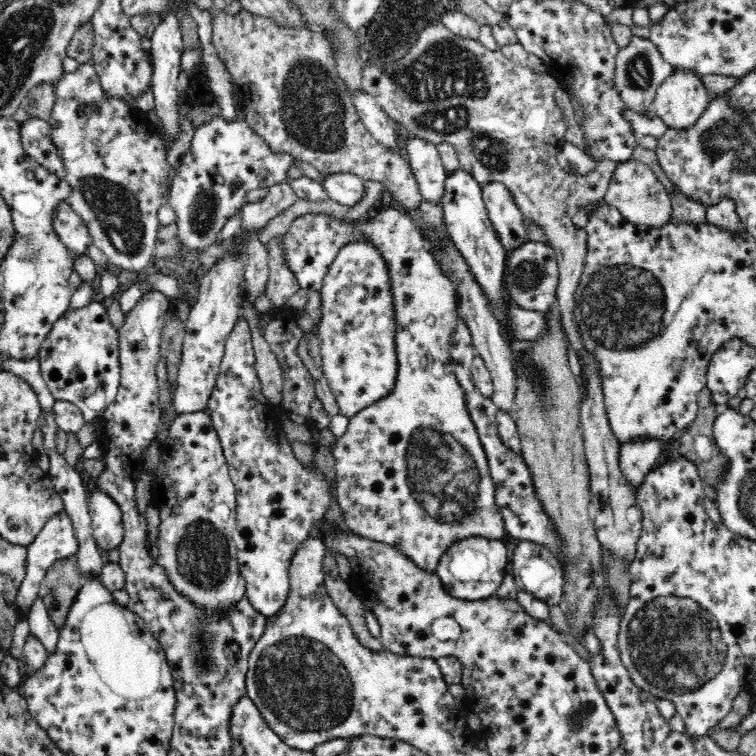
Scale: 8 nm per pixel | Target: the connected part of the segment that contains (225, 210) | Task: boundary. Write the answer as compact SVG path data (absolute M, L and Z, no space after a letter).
M220 116L194 128L189 150L180 166L171 171L165 203L176 214L179 260L204 252L220 236L224 224L248 204L246 194L256 188L288 181L286 172L293 164L288 155L272 153L264 139L244 120L226 122Z

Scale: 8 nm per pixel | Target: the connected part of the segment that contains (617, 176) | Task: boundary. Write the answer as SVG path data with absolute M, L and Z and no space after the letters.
M628 160L616 165L605 195L603 203L615 207L633 223L660 226L673 217L670 192L666 191L666 187L656 178L656 174L638 160Z

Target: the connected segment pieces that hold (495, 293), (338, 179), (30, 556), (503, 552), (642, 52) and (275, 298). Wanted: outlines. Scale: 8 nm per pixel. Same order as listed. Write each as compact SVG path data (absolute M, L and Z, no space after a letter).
M461 168L450 172L444 185L441 210L447 234L458 251L468 261L471 272L480 284L480 288L484 289L486 297L492 301L500 329L504 332L504 310L507 302L501 283L504 278L508 251L499 243L496 229L488 217L483 200L483 185L478 183L478 180L470 172Z
M350 172L324 174L320 186L327 196L340 206L354 206L364 196L364 182Z
M66 512L58 513L55 517L50 518L48 522L44 523L44 526L40 529L40 532L34 537L32 542L29 542L26 546L26 564L25 564L25 575L20 583L16 604L25 613L34 600L39 597L39 586L44 580L44 576L47 570L57 560L68 558L68 556L74 556L78 552L78 537L74 530L73 522Z
M472 537L450 546L443 554L435 573L452 598L472 602L495 596L507 574L506 568L508 548L505 543Z
M631 34L629 43L620 47L616 58L616 86L619 87L620 95L633 111L644 114L652 109L656 91L659 86L676 73L679 68L664 60L663 54L658 50L658 45L652 39L642 38Z
M272 238L266 244L266 248L268 251L269 276L265 291L272 306L282 307L300 289L300 286L292 271L288 269L288 266L283 261L279 241L276 238Z

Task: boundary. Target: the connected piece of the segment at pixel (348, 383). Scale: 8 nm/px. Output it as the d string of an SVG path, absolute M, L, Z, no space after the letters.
M366 234L340 247L320 288L321 320L318 334L322 368L340 413L352 419L368 406L388 397L396 386L396 309L392 278L383 251Z

